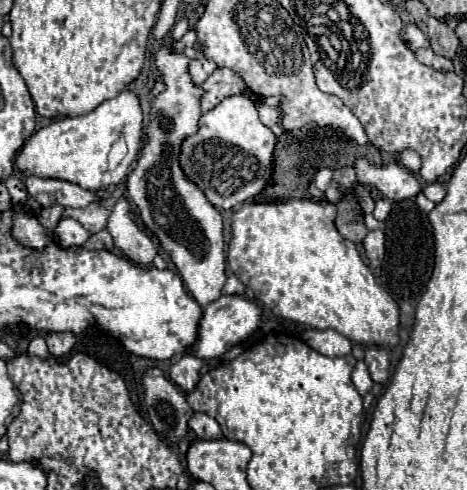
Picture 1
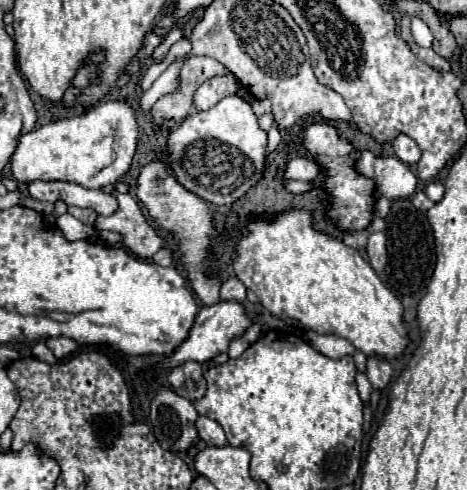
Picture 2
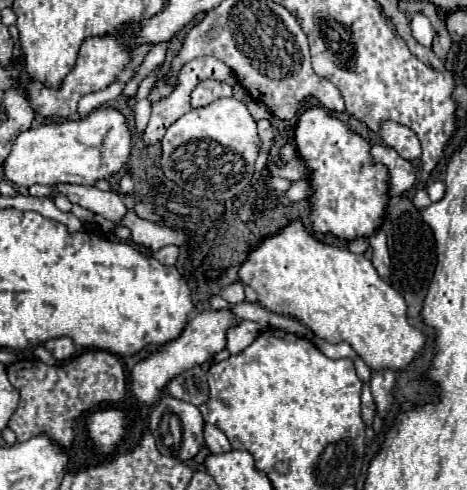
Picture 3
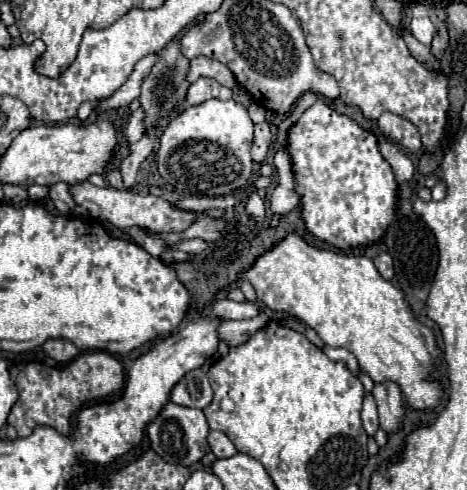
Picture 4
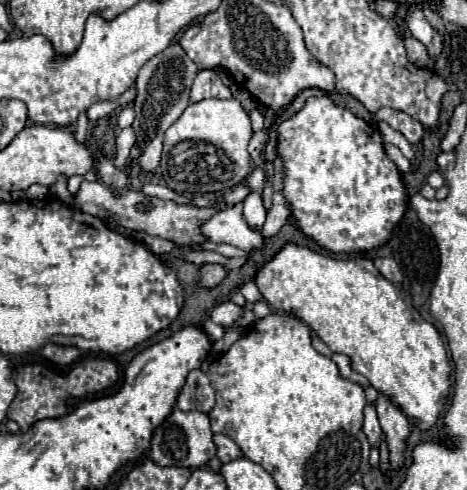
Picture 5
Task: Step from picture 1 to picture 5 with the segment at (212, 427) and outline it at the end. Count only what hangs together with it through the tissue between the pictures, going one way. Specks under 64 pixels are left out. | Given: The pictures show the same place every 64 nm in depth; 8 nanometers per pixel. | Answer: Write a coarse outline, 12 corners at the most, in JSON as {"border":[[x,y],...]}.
{"border":[[216,434],[214,442],[218,458],[226,464],[242,458],[242,450],[224,434]]}

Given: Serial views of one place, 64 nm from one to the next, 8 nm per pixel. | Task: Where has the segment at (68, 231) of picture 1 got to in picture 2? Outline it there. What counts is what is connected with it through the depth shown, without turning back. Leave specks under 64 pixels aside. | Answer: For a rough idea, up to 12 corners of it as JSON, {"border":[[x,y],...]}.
{"border":[[68,212],[56,224],[68,240],[90,238],[96,232]]}

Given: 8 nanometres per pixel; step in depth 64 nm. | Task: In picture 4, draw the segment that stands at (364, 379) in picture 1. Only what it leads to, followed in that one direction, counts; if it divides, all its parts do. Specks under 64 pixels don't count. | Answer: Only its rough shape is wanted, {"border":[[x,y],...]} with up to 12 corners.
{"border":[[364,398],[362,426],[368,436],[378,430],[376,402]]}

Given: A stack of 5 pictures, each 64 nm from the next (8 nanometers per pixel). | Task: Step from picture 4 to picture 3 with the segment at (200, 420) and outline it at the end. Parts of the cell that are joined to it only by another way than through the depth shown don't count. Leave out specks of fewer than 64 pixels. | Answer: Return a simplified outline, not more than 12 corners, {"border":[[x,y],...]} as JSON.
{"border":[[164,396],[148,418],[156,448],[176,460],[204,448],[194,404]]}

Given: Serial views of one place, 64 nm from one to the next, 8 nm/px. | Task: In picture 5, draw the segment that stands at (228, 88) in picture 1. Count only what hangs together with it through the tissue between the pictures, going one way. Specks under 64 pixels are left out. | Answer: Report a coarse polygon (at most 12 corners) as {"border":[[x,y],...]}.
{"border":[[216,70],[198,72],[190,102],[230,98]]}

